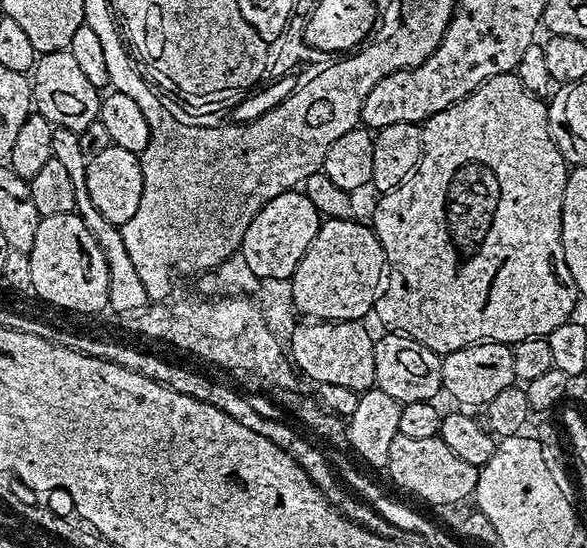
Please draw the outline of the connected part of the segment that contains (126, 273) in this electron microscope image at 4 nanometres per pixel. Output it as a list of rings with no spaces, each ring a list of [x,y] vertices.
[[[64,127],[54,128],[51,154],[54,159],[61,161],[61,165],[69,172],[69,178],[73,180],[75,211],[85,221],[85,225],[89,225],[89,233],[93,233],[97,245],[101,245],[101,249],[105,253],[105,261],[109,265],[108,308],[112,312],[115,310],[119,315],[130,317],[143,311],[149,305],[149,300],[145,293],[145,285],[142,283],[136,267],[133,266],[133,260],[129,257],[129,249],[125,249],[122,230],[116,224],[105,221],[105,217],[101,217],[101,213],[97,213],[93,200],[89,198],[89,185],[85,185],[88,158],[81,149],[79,136],[80,132],[77,131],[70,131]]]

